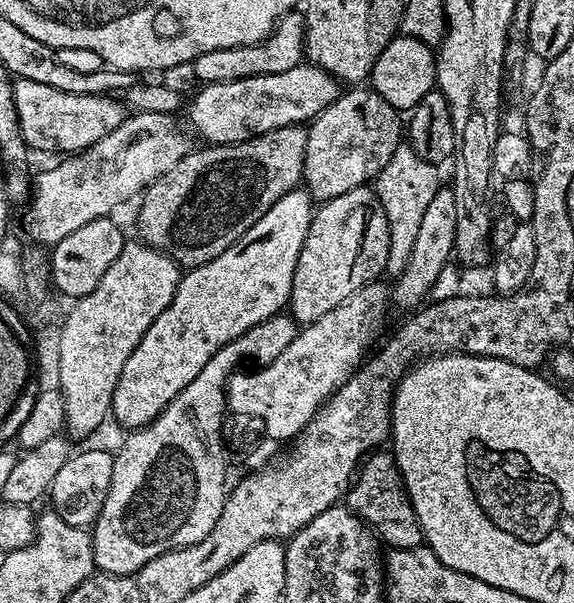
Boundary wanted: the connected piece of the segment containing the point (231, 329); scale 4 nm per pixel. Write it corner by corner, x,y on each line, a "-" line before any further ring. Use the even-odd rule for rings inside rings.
297,188
282,196
272,205
270,212
262,216
252,227
243,234
226,252
214,256
201,266
191,267
181,277
178,288
174,292
174,300
146,328
146,336
130,352
130,360
126,360
126,368
122,368
122,376
118,380
118,388
114,388
112,408
110,411
113,419
117,418
122,425
128,426
129,431
138,430
153,422
161,412
206,368
206,360
218,352
230,340
238,340
242,332
254,328
254,324
262,324
266,319
273,318
287,307
290,288
294,284
294,268
298,268
298,256
302,252
302,244
306,240
306,232
312,223
314,213
314,199
307,189

